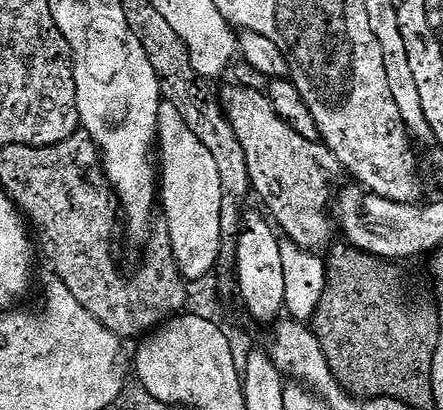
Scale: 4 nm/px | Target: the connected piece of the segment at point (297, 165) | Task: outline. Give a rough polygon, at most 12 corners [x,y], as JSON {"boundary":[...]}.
{"boundary":[[220,91],[252,193],[288,241],[328,251],[324,142],[299,136],[268,93]]}

